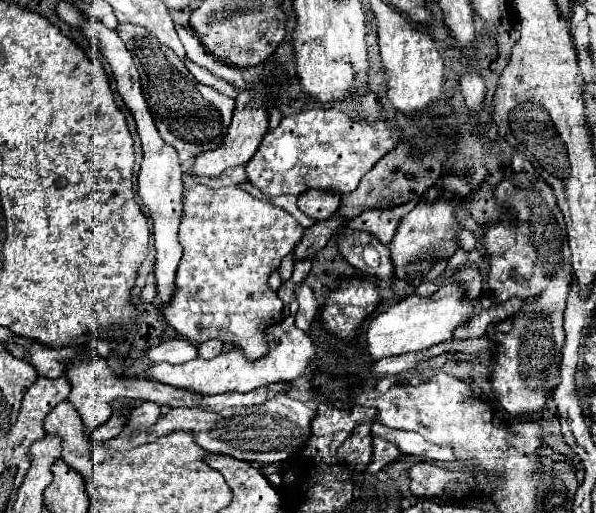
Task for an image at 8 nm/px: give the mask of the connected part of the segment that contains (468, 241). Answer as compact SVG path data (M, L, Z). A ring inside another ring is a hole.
M461 230L459 236L457 236L457 244L459 244L459 248L463 248L463 250L467 250L467 252L477 250L477 242L479 242L479 240L477 240L469 230Z

